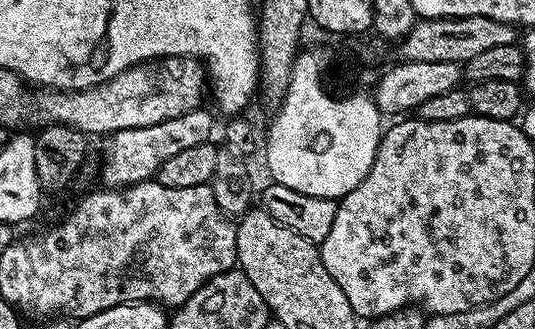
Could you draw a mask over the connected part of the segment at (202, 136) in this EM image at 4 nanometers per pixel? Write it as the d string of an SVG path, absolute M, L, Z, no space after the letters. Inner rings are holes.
M201 107L186 111L186 115L178 115L178 119L154 123L154 127L134 127L111 134L107 138L108 154L104 157L104 170L100 173L103 184L113 189L122 189L151 181L155 178L158 167L162 167L166 159L178 155L178 151L187 151L190 147L198 147L198 143L212 141L212 117L206 109Z

